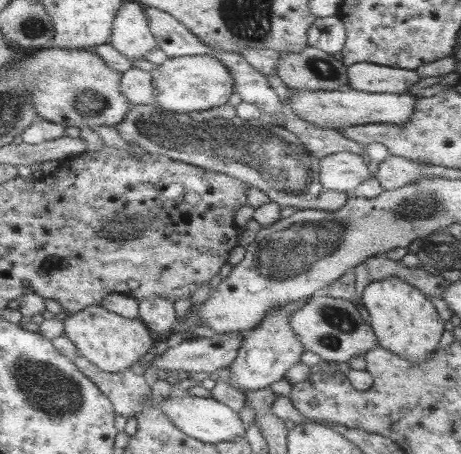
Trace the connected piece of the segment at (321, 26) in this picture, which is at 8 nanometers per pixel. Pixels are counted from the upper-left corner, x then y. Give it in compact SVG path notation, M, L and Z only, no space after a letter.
M338 16L317 18L307 32L308 45L334 55L343 49L346 31Z

